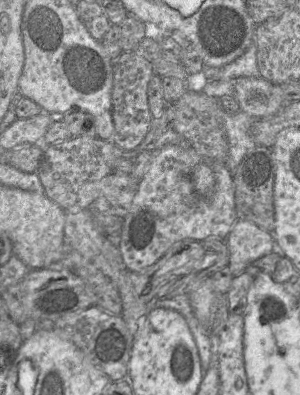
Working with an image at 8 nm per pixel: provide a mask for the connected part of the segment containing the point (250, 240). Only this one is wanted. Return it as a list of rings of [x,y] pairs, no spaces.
[[[237,220],[229,232],[228,268],[234,276],[245,272],[248,265],[274,251],[276,243],[273,233],[267,232],[253,222]]]

